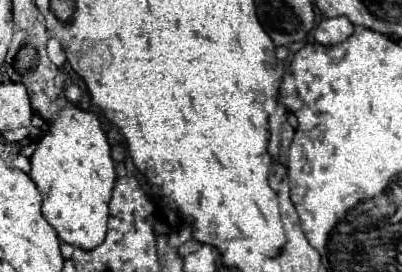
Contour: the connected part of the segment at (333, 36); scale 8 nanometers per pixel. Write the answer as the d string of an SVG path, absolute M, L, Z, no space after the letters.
M334 16L334 18L324 18L320 22L320 26L314 32L314 40L318 44L326 44L326 46L334 46L344 42L348 36L352 36L354 26L350 24L348 18L344 16Z

